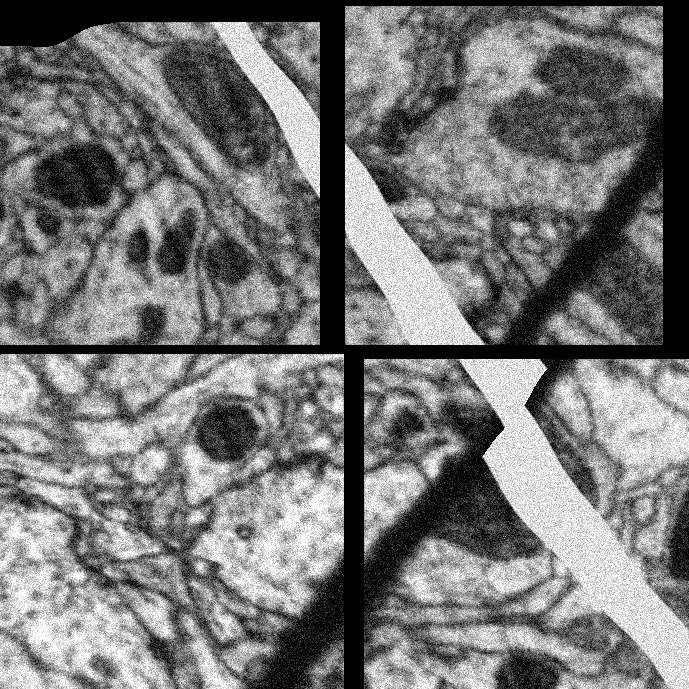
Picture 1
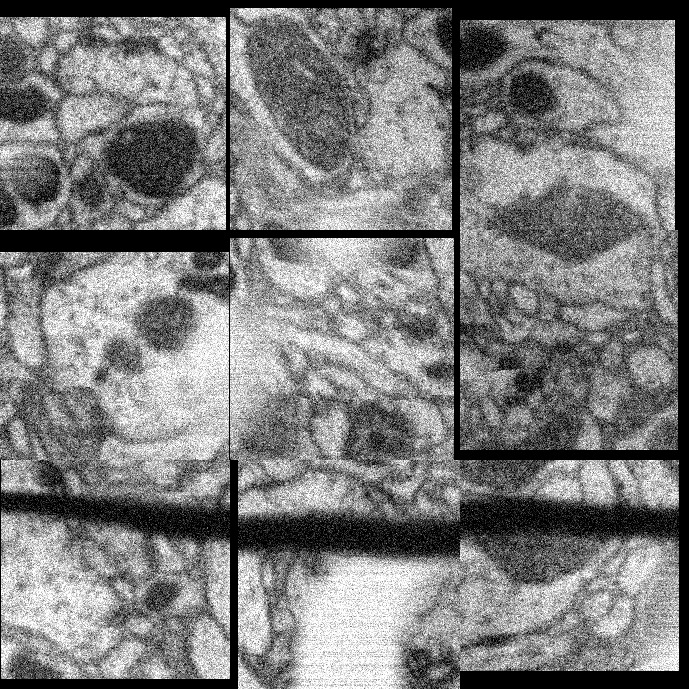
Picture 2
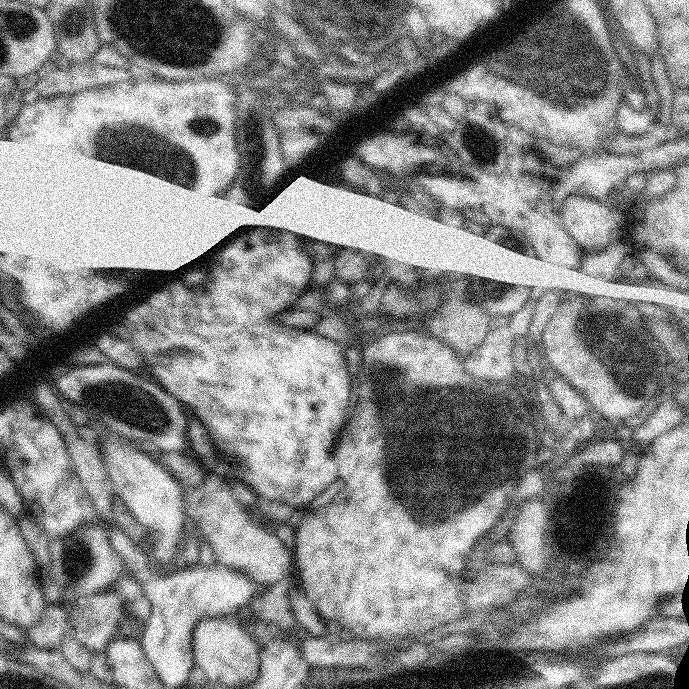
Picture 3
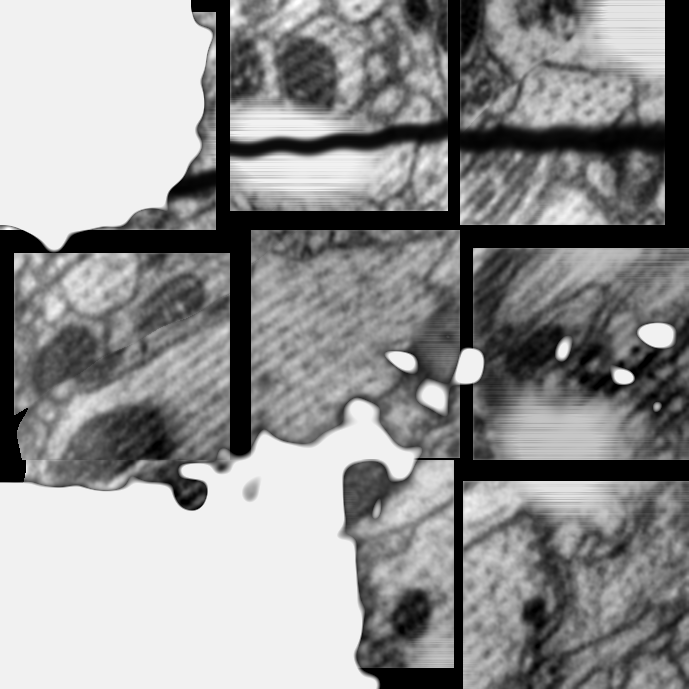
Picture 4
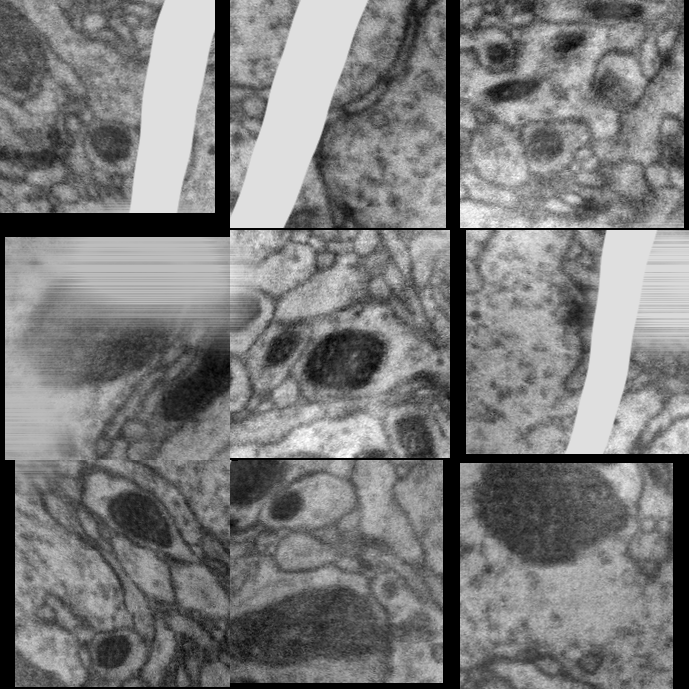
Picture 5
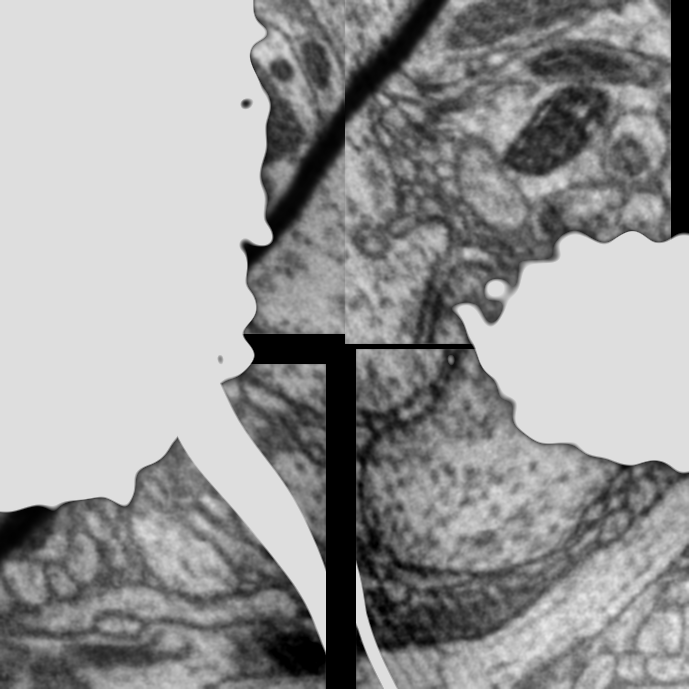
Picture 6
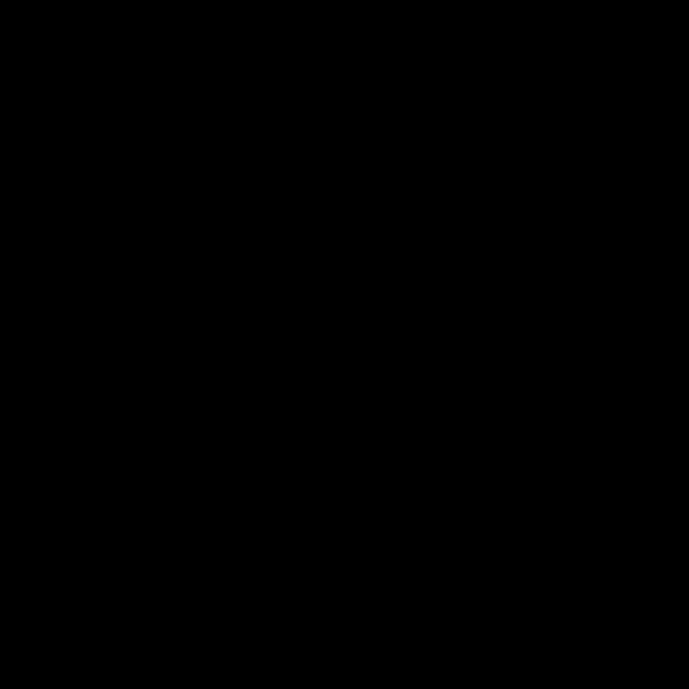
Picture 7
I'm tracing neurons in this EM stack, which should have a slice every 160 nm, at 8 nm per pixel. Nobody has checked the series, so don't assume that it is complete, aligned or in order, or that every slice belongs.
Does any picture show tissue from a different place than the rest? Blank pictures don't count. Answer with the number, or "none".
4

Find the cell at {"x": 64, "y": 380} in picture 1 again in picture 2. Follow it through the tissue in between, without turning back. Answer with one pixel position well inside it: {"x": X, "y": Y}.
{"x": 27, "y": 343}

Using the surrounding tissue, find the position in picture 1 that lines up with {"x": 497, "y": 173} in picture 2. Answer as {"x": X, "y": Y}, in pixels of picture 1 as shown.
{"x": 475, "y": 60}

